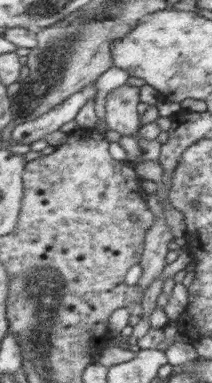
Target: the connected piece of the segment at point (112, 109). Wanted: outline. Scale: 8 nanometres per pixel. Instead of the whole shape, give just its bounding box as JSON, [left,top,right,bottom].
[105,83,141,135]

